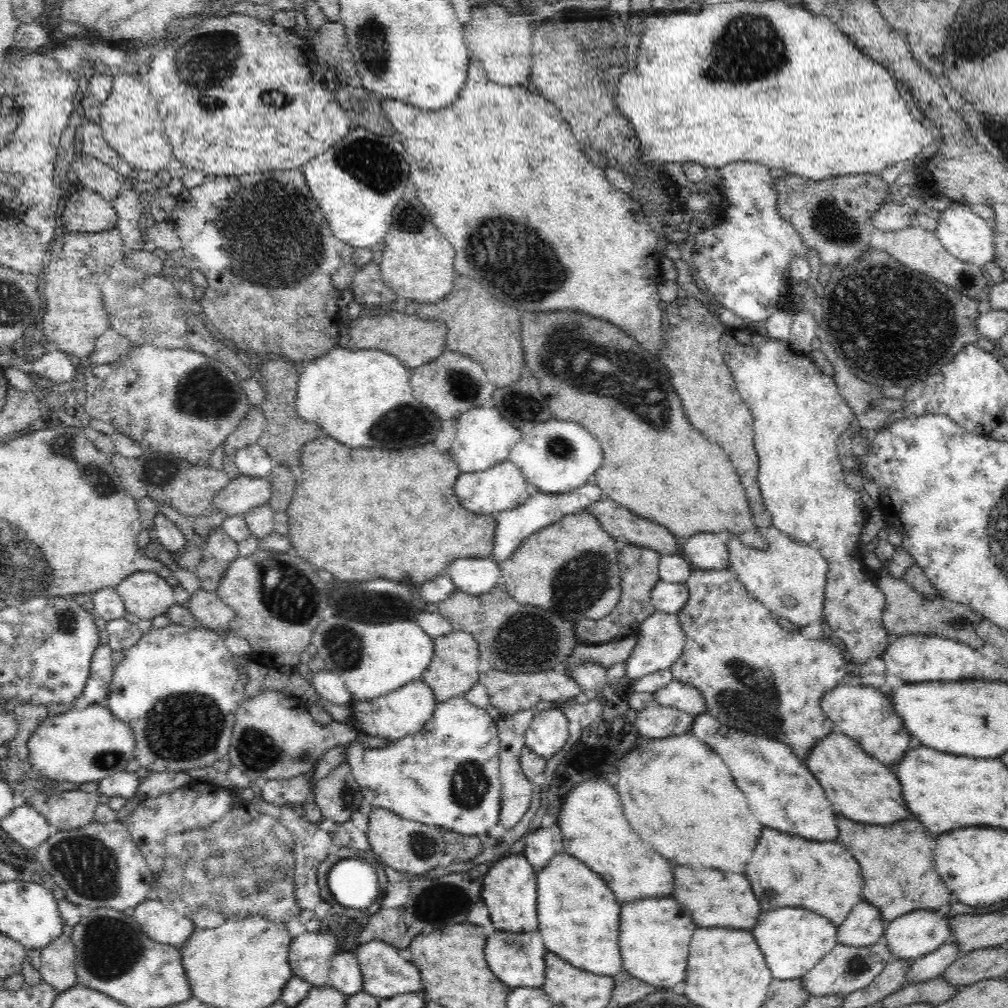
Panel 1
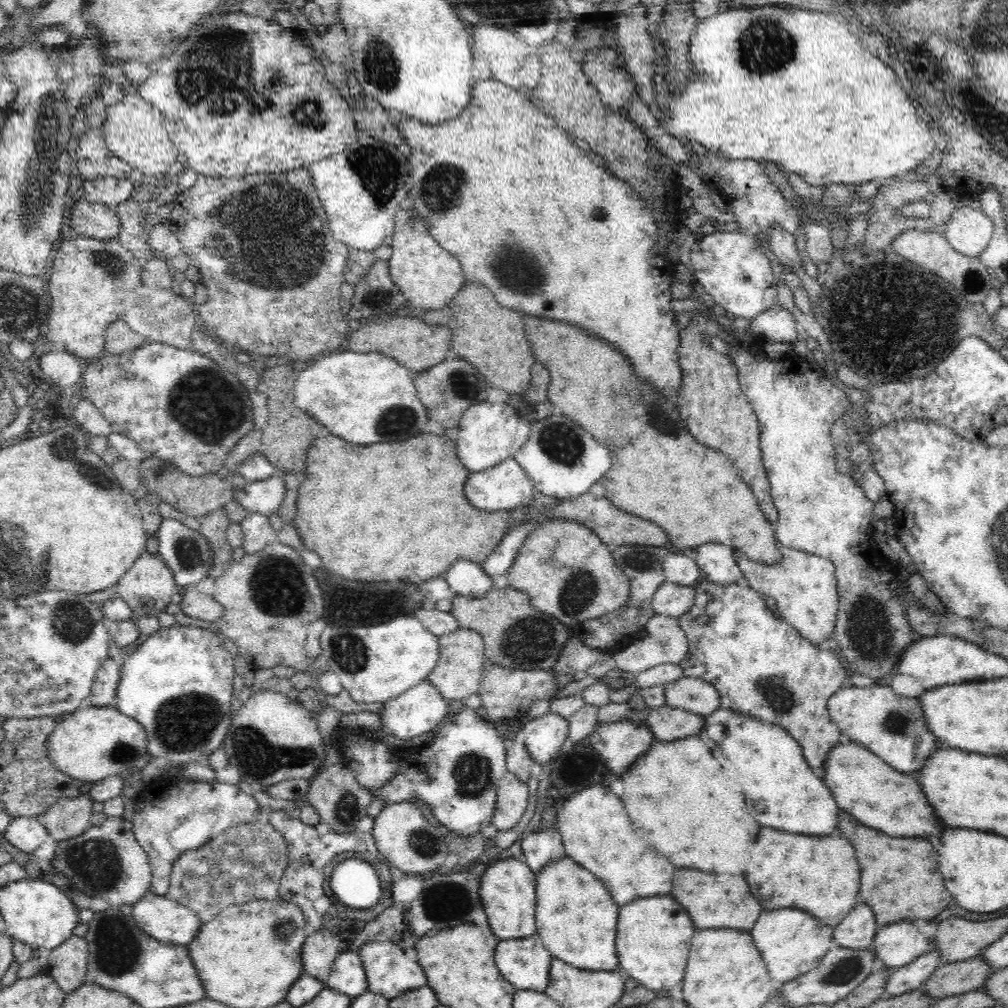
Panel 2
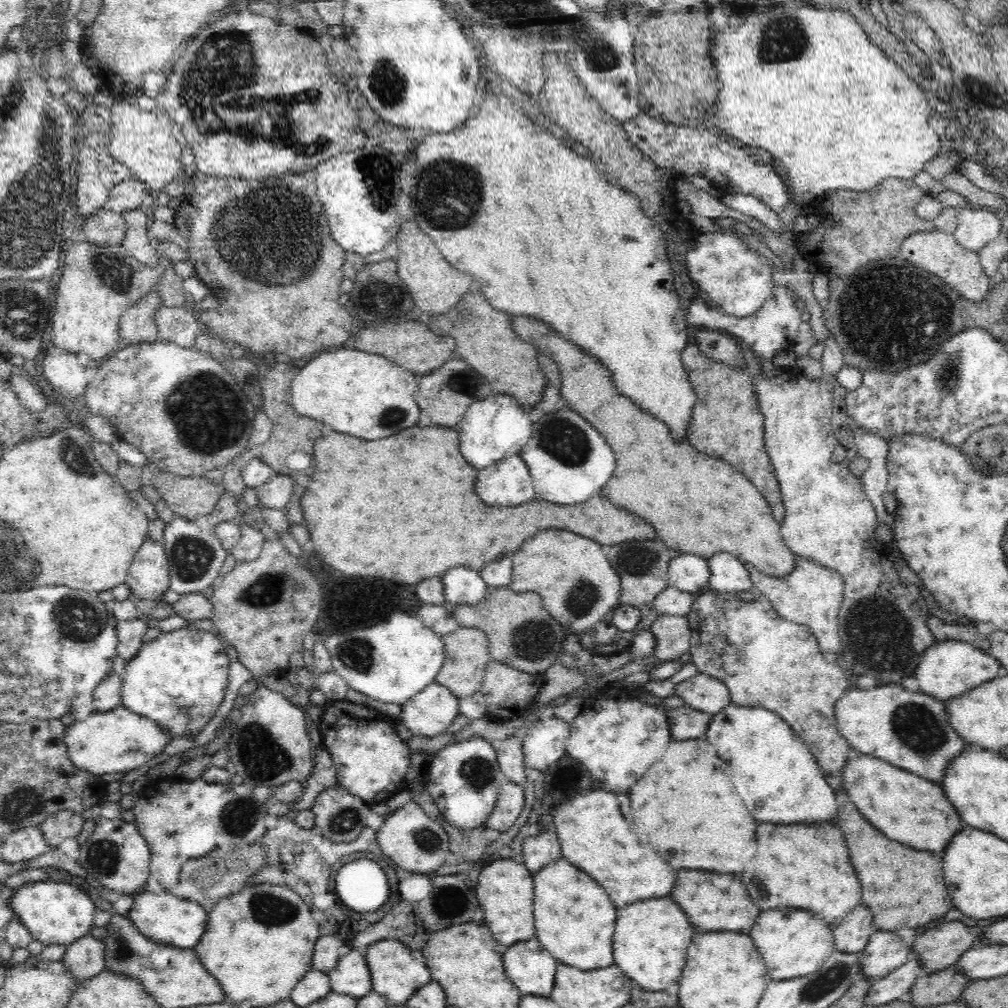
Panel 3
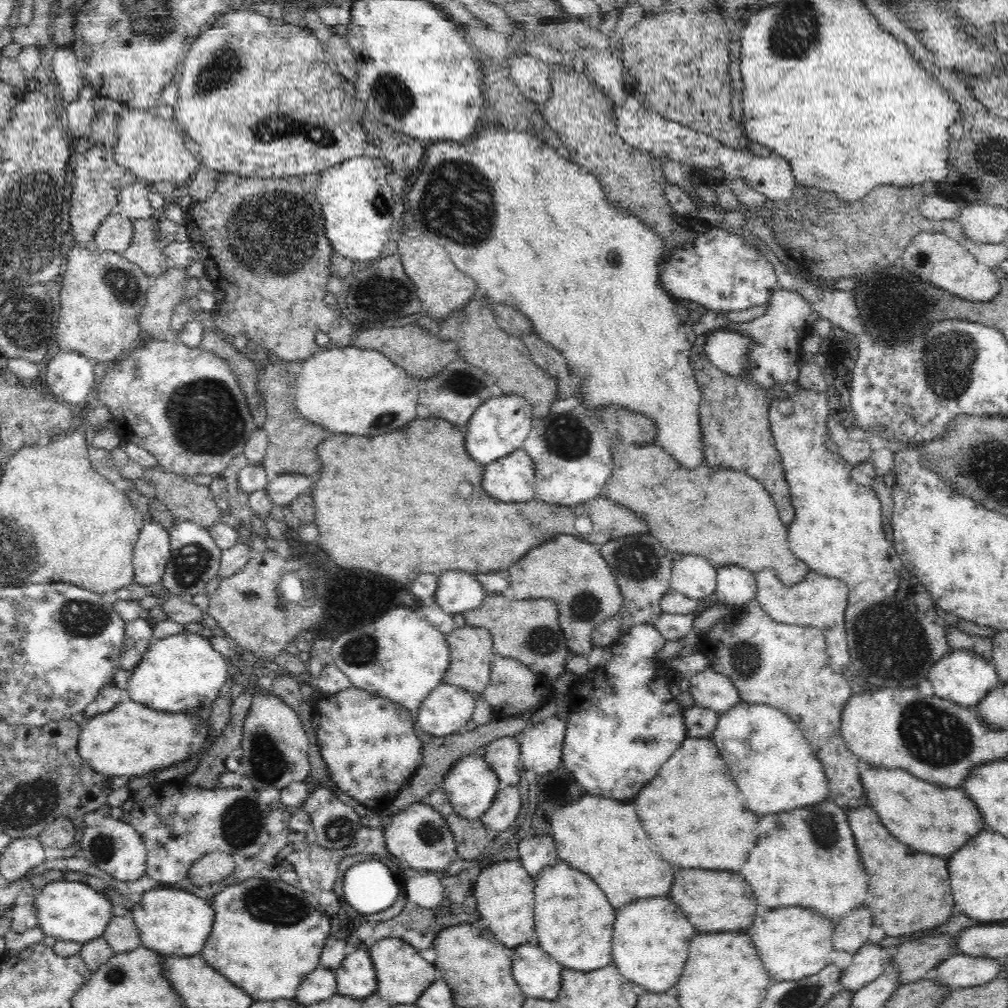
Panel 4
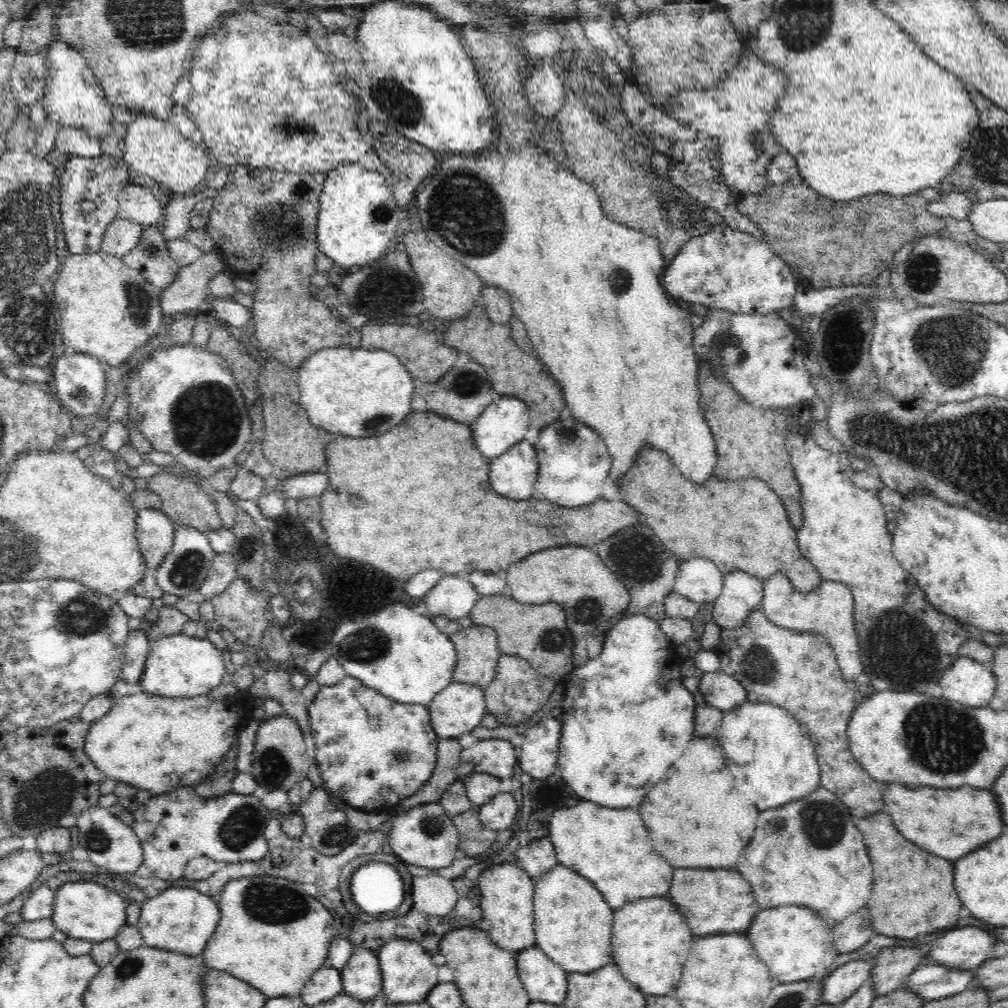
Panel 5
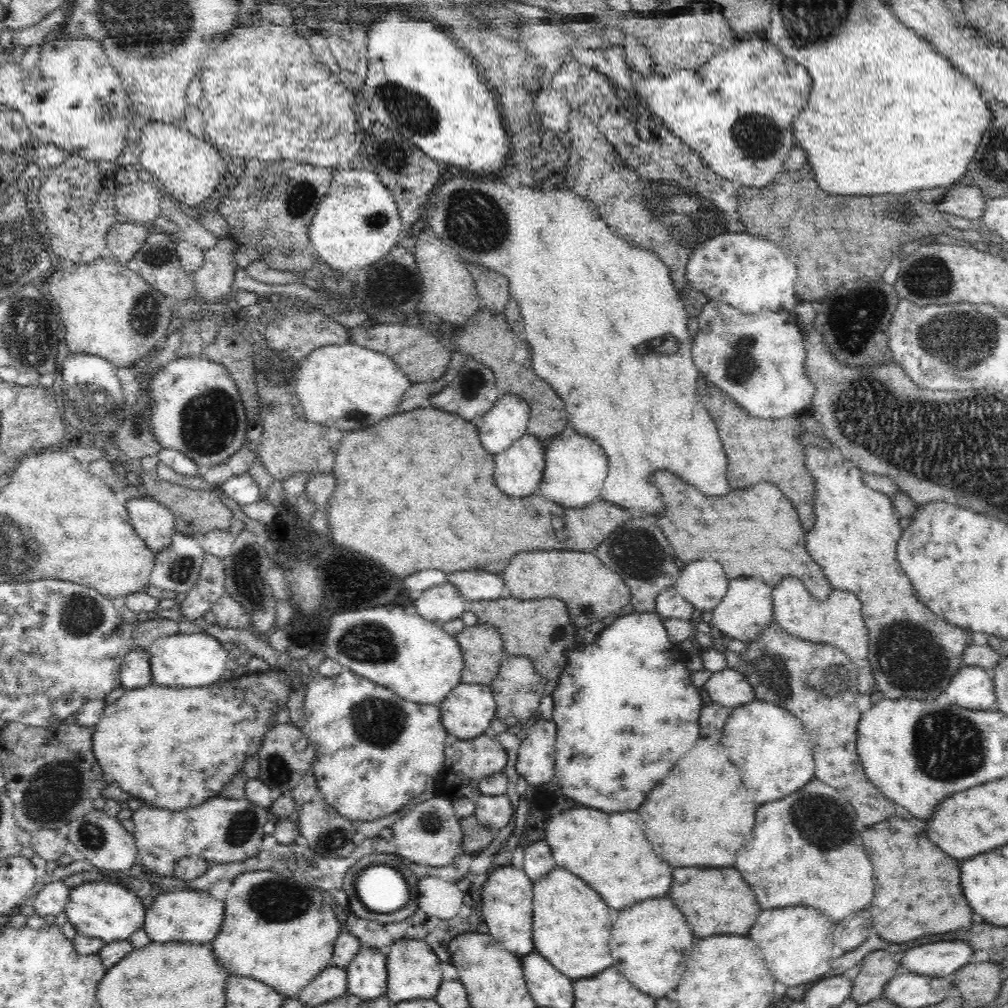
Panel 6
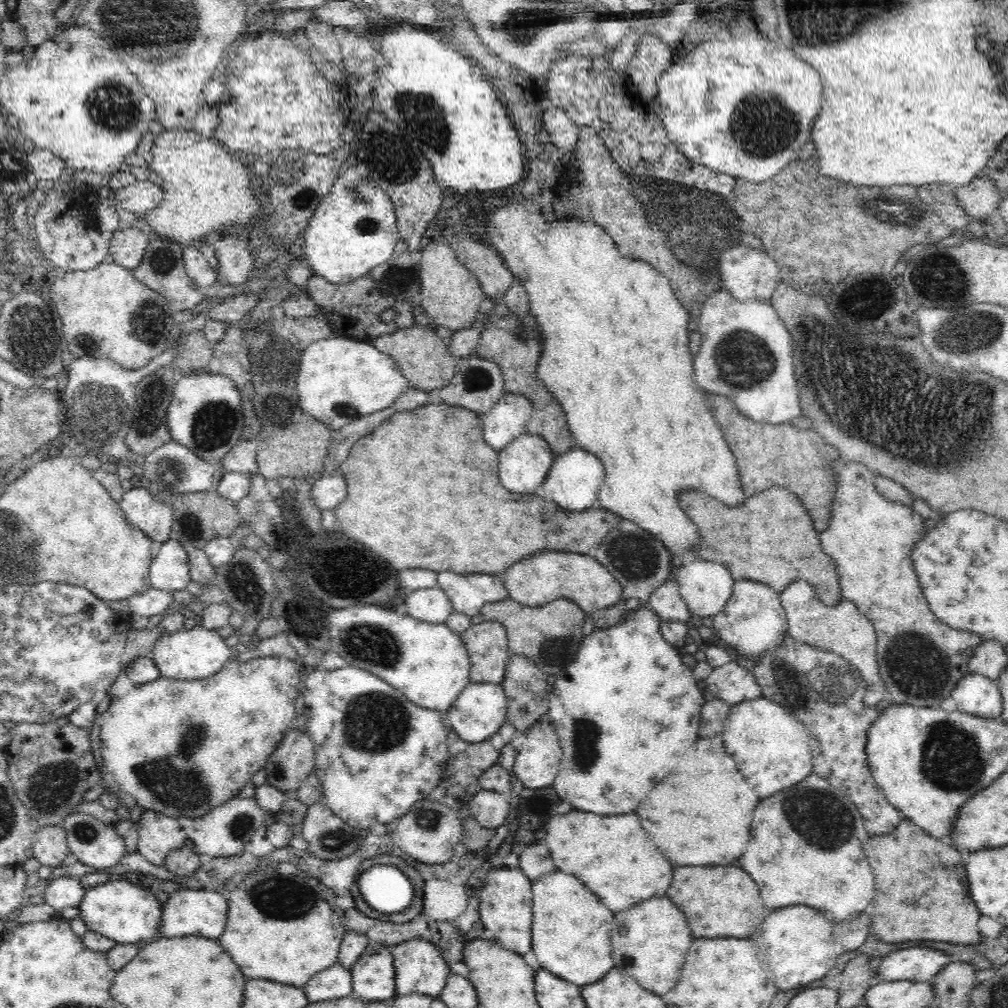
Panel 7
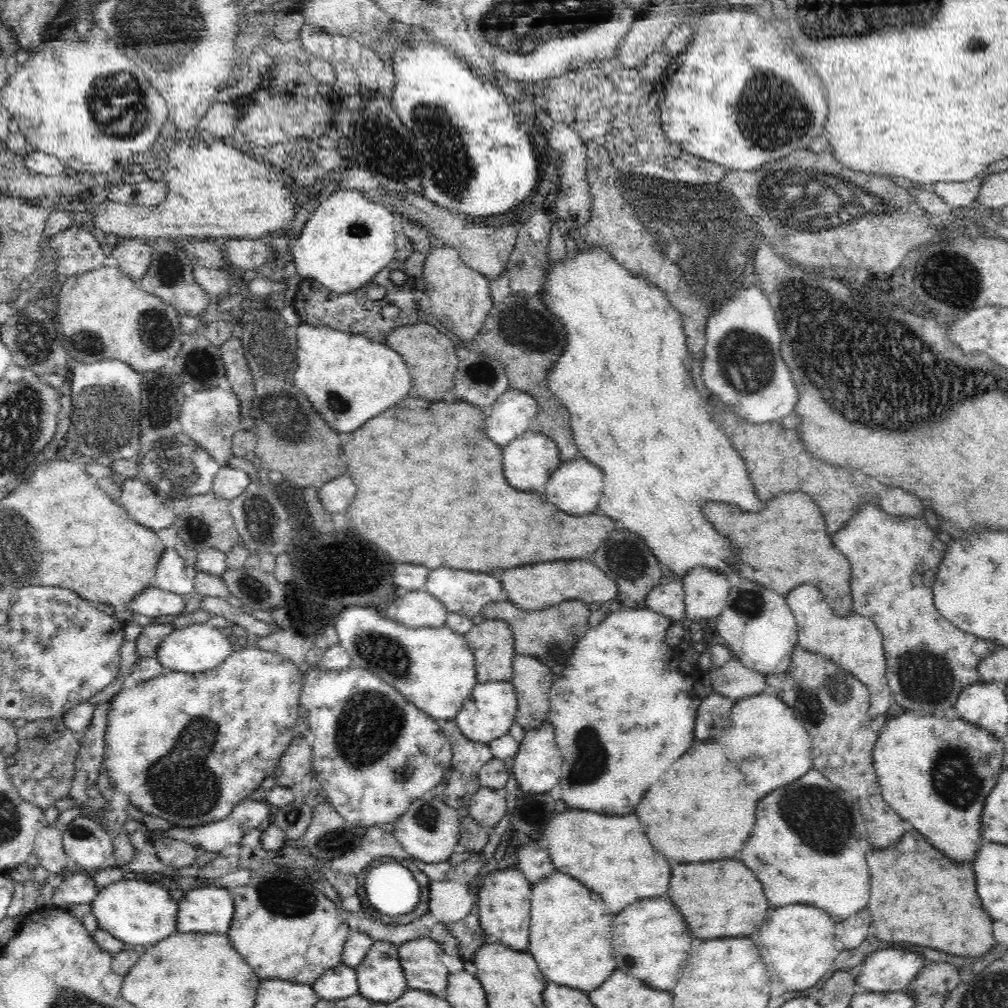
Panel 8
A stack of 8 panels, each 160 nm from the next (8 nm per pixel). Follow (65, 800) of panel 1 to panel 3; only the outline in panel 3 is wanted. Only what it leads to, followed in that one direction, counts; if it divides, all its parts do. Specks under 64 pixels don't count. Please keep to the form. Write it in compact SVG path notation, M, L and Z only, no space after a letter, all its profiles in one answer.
M60 810L54 815L46 817L40 825L47 844L58 848L66 838L77 837L82 832L82 824L85 819L82 814L76 814L70 810Z

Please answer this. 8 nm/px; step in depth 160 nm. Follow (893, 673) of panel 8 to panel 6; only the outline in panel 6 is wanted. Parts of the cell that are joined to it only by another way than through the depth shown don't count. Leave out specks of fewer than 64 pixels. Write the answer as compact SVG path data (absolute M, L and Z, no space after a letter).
M818 445L806 447L805 465L815 482L813 511L814 516L816 516L816 524L814 524L812 530L808 531L806 534L806 549L811 559L822 567L824 574L828 577L833 588L850 592L860 600L862 618L864 619L868 632L870 632L870 656L868 656L867 659L869 660L870 666L872 666L872 674L874 674L874 678L876 678L876 684L880 686L880 692L884 694L884 697L889 699L930 699L934 701L934 698L941 692L945 692L945 688L948 686L948 683L952 681L952 678L954 678L954 674L964 666L963 652L968 645L972 644L972 638L974 638L973 632L966 632L966 630L962 630L962 628L958 628L958 626L948 624L946 620L934 616L934 612L930 612L922 602L918 602L918 598L916 598L916 594L914 594L914 588L912 588L912 582L908 580L908 576L904 574L904 570L900 568L900 562L898 561L898 542L900 538L902 538L904 529L899 526L900 515L896 512L890 496L864 485L864 483L862 483L862 476L865 472L855 464L852 464L850 460L846 459L838 447L832 446L830 448L827 445L823 448L818 447Z

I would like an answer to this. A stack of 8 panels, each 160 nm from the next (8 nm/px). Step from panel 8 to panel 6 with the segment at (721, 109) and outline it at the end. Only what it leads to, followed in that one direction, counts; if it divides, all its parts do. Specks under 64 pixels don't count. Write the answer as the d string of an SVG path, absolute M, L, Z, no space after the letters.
M765 31L737 37L733 48L715 55L708 64L696 69L684 68L670 77L652 74L643 78L628 61L627 66L626 73L634 83L637 96L648 103L651 113L666 123L668 133L678 136L698 155L702 155L710 170L722 179L737 187L763 188L785 170L783 164L796 146L791 126L796 116L806 110L812 77L798 62L782 56L782 52L767 39Z

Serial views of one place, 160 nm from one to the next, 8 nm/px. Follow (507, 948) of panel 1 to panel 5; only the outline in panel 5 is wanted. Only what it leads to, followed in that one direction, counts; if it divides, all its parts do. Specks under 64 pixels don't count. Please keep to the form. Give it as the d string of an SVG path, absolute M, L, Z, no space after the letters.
M526 948L516 955L517 971L531 1002L563 1005L567 972L558 968L540 948Z

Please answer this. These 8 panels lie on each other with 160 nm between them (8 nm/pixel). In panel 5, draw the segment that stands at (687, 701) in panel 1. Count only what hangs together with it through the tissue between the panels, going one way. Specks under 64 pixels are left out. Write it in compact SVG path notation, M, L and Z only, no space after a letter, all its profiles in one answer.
M722 671L704 673L699 680L699 691L706 705L729 711L747 700L747 690L733 676Z

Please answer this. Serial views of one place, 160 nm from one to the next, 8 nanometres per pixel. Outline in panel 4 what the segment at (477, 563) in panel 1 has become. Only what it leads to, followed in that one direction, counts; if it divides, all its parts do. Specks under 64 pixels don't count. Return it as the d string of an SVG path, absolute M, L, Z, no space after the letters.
M448 570L438 580L435 602L452 616L478 608L485 598L485 591L475 574Z

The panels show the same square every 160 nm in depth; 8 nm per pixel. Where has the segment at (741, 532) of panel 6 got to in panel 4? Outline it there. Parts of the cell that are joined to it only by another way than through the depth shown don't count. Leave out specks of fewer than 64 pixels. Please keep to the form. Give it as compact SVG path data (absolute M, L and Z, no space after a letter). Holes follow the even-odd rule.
M610 405L594 409L592 417L602 422L610 435L614 459L612 476L601 496L642 516L650 526L650 534L664 546L684 554L702 552L716 568L736 564L753 573L772 569L786 587L794 586L812 572L790 551L786 542L788 528L780 522L778 510L761 482L742 471L714 470L706 464L694 470L680 468L680 464L656 443L658 427L654 419L646 415L632 414L632 411ZM642 444L646 452L638 452Z

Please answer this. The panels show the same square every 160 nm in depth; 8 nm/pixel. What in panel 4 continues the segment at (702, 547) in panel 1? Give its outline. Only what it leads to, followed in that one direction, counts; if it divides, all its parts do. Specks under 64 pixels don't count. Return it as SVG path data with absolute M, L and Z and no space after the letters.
M734 564L717 568L716 592L719 602L729 607L742 608L757 598L755 573Z

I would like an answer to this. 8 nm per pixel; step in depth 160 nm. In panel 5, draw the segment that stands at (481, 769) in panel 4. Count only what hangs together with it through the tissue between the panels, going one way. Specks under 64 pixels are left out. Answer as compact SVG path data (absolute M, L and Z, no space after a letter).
M473 772L466 775L463 783L467 796L473 804L473 810L476 811L505 790L501 779L484 772Z

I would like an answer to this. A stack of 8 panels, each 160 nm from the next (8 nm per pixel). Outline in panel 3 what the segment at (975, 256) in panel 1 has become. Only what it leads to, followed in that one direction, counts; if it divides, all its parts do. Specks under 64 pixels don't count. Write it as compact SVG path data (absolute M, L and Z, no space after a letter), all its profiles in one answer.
M967 206L959 211L953 235L958 244L978 253L987 249L990 243L998 238L1004 225L1005 219L998 219L992 210L984 211Z

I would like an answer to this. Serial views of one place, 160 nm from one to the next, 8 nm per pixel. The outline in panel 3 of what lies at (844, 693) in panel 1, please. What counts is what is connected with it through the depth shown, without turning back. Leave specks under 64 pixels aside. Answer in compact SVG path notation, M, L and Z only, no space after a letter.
M879 684L870 690L848 690L835 704L835 725L856 753L870 755L912 774L940 782L946 764L966 748L949 725L942 700L906 690L900 684Z

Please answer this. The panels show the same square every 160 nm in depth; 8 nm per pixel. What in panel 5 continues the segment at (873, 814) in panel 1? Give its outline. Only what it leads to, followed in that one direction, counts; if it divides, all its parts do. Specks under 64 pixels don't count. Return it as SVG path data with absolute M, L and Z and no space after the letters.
M898 781L884 784L884 812L893 819L900 834L914 842L916 846L942 856L946 860L958 860L968 852L984 846L1002 832L1002 818L995 798L984 788L956 788L956 790L936 790L936 788L906 788Z

